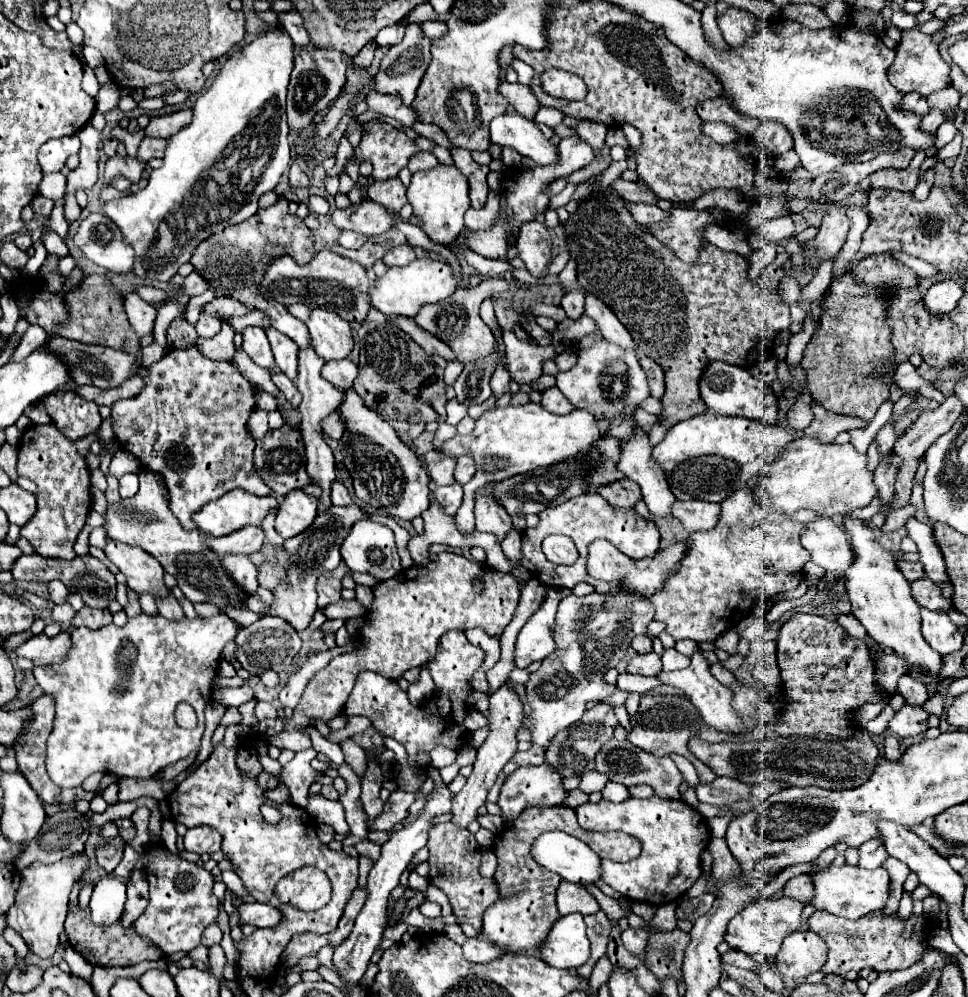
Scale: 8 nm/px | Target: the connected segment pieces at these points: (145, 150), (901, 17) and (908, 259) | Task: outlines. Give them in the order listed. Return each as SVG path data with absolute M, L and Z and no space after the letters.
M144 138L144 140L140 142L140 148L138 148L136 158L146 164L152 156L154 156L154 158L162 158L162 156L164 156L164 148L166 148L166 140Z
M894 12L892 14L892 24L896 26L896 28L900 28L902 32L904 30L912 30L912 28L916 28L916 16L910 16L910 14L906 14L906 12Z
M892 250L892 252L894 252L894 256L898 256L898 260L902 260L906 266L913 269L919 278L930 278L935 275L935 267L931 264L914 256L908 256L908 254L904 254L904 252L896 252L896 250Z

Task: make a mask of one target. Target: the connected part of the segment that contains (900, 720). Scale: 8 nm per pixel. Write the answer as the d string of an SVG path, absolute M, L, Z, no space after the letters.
M904 704L896 716L890 720L890 730L896 736L916 736L926 732L926 718L928 712L922 706Z

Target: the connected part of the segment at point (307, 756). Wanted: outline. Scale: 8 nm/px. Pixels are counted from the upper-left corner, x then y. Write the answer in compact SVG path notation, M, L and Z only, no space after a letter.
M306 748L306 750L296 752L292 762L282 768L282 782L290 790L292 804L296 804L300 808L308 806L308 788L314 782L314 778L318 776L318 772L312 770L312 766L310 766L312 758L316 758L316 750Z

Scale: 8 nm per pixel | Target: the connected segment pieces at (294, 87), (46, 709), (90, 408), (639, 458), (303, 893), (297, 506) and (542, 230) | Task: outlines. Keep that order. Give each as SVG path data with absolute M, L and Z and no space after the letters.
M302 48L294 58L294 70L288 86L288 100L286 100L286 114L288 124L294 130L306 128L314 116L332 106L332 102L340 96L340 90L346 80L346 60L344 54L334 48Z
M40 696L38 700L34 700L30 704L30 710L32 710L32 718L24 724L24 730L22 734L16 738L14 742L14 750L16 750L16 760L18 760L18 770L24 774L24 778L28 780L28 784L32 786L32 790L38 794L38 798L46 804L68 804L68 802L78 802L82 798L90 800L94 794L82 790L80 786L78 788L72 788L72 790L62 790L58 788L56 784L52 784L52 780L48 778L46 774L46 768L44 768L44 756L46 756L46 738L50 734L50 728L52 728L52 720L54 720L54 700L52 696Z
M72 390L54 392L44 396L42 404L46 406L52 424L70 440L80 440L88 434L94 434L102 422L98 406L84 400Z
M628 408L628 412L624 412L624 416L616 416L612 428L606 432L606 434L612 434L616 438L622 438L626 440L626 446L624 446L624 452L620 456L620 464L618 464L618 470L624 472L624 476L628 480L634 480L640 488L642 488L642 500L646 502L646 506L650 508L650 516L652 518L670 518L672 516L672 504L676 502L676 498L672 496L670 488L668 488L668 482L666 482L666 476L662 472L662 468L652 460L652 448L648 444L648 434L646 432L636 432L634 434L634 422L632 420L626 420L634 410Z
M302 868L300 872L292 872L292 876L286 876L284 880L280 880L280 884L276 886L276 896L282 902L288 902L300 910L306 910L306 912L318 910L330 900L330 884L328 884L328 878L324 876L324 872L320 872L316 868Z
M292 490L286 494L286 500L278 506L276 516L276 532L282 538L292 538L302 534L316 518L318 500L300 490Z
M534 220L532 224L524 224L524 228L520 228L518 234L516 250L532 276L544 276L552 250L552 238L548 228L538 220Z

